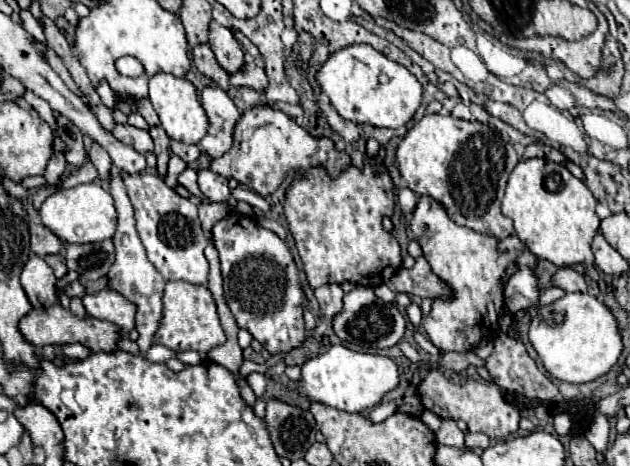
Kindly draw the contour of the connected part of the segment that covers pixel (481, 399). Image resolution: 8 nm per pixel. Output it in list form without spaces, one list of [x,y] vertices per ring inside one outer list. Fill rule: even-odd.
[[[436,368],[436,370],[430,370],[426,374],[426,378],[420,382],[418,396],[420,396],[422,406],[432,410],[440,418],[464,420],[468,424],[470,432],[482,432],[492,440],[506,438],[506,436],[510,436],[510,434],[514,434],[518,430],[520,412],[502,398],[500,388],[496,384],[492,384],[492,382],[484,384],[484,382],[468,380],[464,384],[454,384],[442,374],[440,368]]]

